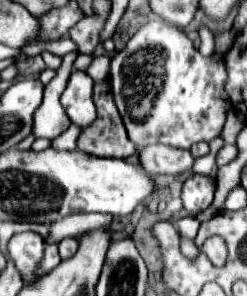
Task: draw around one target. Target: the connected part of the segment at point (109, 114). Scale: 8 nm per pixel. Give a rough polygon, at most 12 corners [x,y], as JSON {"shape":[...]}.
{"shape":[[97,83],[97,119],[77,149],[127,159],[137,147],[127,137],[111,85]]}

